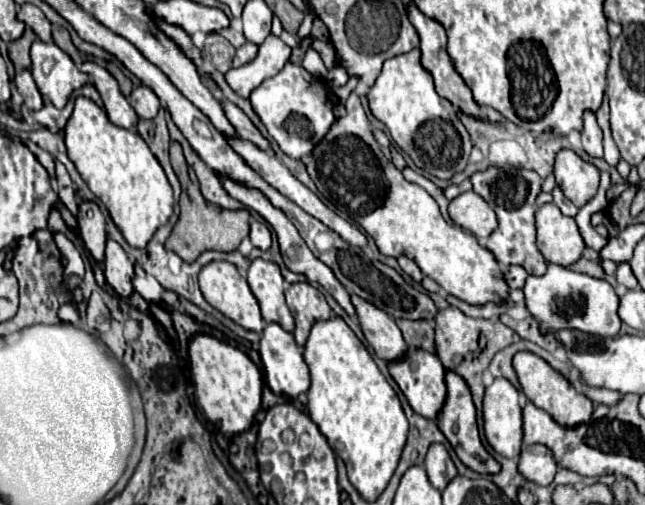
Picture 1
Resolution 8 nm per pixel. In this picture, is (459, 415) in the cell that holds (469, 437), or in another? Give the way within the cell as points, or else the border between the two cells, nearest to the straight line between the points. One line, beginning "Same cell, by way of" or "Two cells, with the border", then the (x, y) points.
Same cell, by way of (463, 428)

